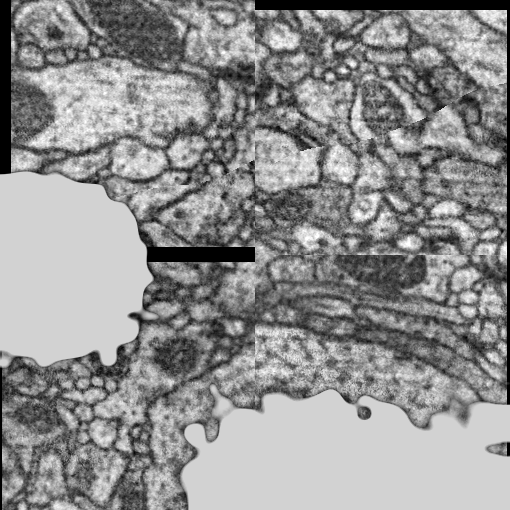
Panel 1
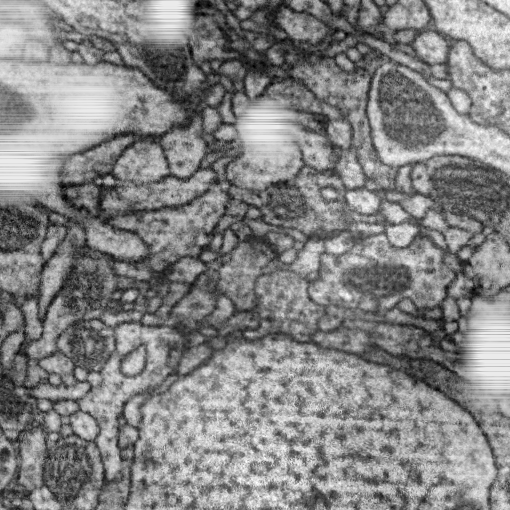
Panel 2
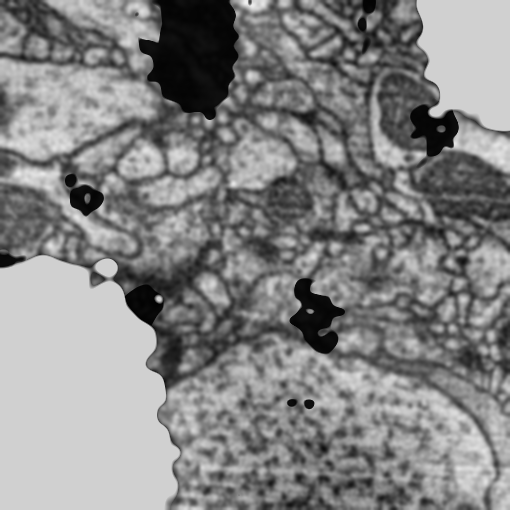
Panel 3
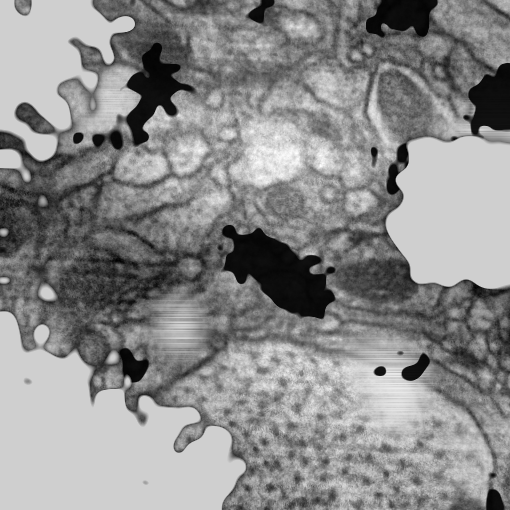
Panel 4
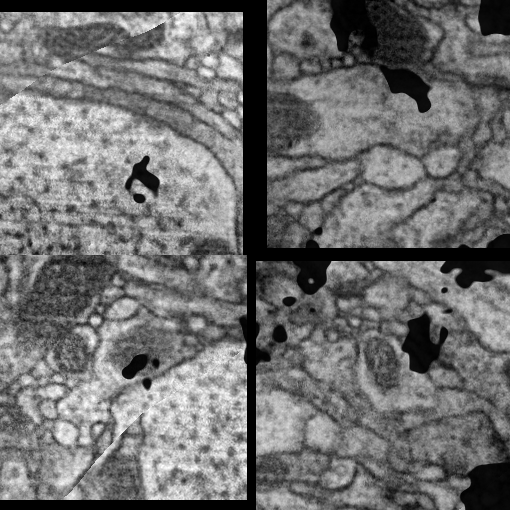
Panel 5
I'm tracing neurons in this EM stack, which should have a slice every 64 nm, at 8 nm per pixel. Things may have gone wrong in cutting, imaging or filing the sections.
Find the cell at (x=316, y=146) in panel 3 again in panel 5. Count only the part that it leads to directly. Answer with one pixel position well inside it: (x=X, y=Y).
(x=323, y=435)

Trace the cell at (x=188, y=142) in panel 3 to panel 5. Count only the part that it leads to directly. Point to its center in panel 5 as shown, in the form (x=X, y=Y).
(x=440, y=164)

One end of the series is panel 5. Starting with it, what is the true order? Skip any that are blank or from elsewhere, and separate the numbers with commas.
5, 1, 4, 2, 3

